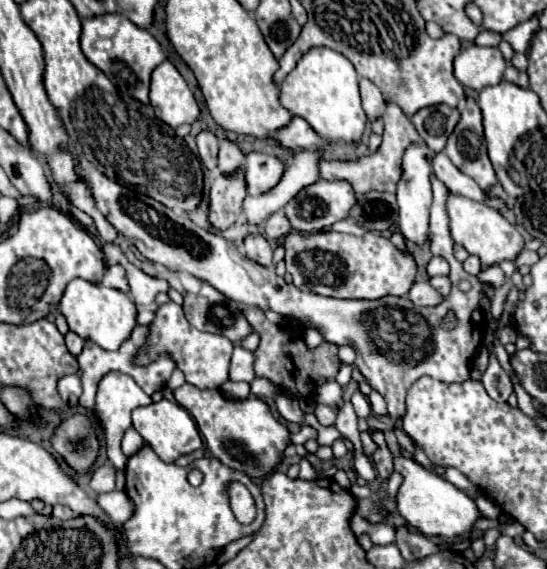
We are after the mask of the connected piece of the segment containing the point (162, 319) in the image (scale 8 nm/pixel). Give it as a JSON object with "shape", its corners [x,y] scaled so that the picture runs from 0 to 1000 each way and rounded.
{"shape":[[[303,531],[289,538],[282,562],[274,566],[274,583],[267,591],[263,608],[249,619],[245,636],[249,643],[267,643],[293,626],[307,626],[322,633],[322,643],[340,657],[340,671],[355,675],[358,682],[402,682],[417,668],[417,640],[424,626],[428,605],[420,598],[410,598],[402,587],[384,587],[384,583],[366,583],[344,569],[336,559],[333,538],[322,531]]]}

